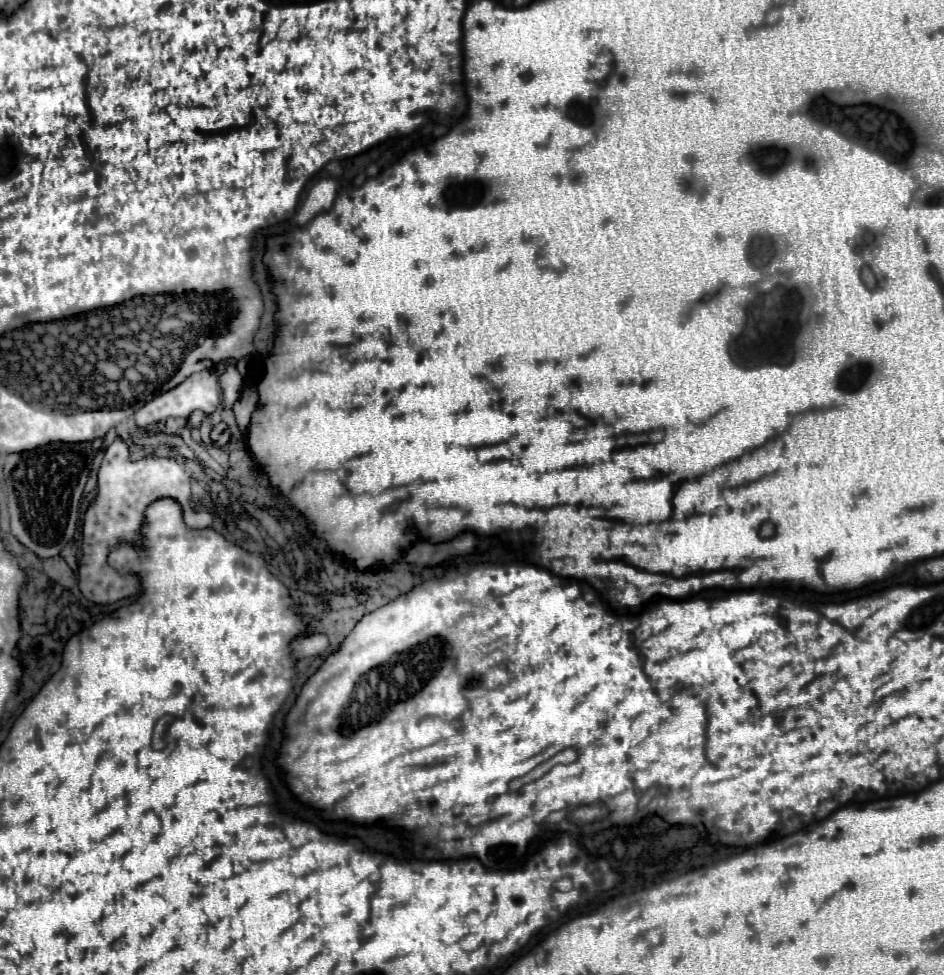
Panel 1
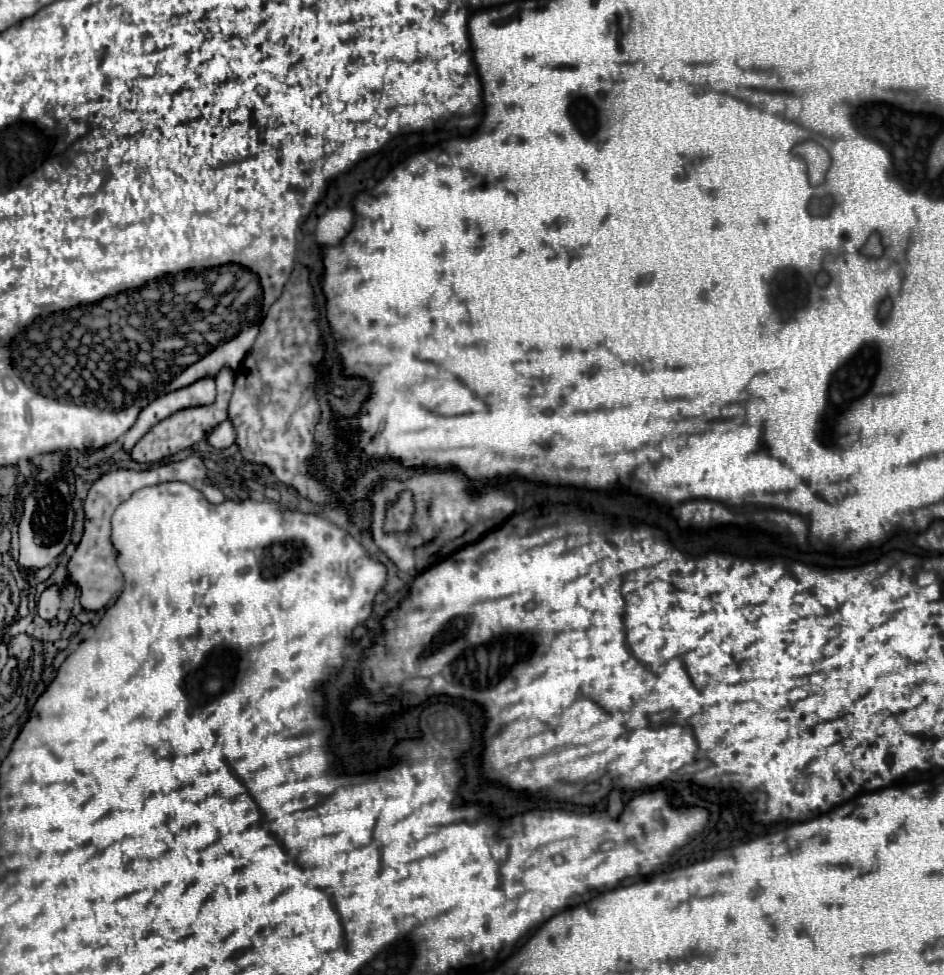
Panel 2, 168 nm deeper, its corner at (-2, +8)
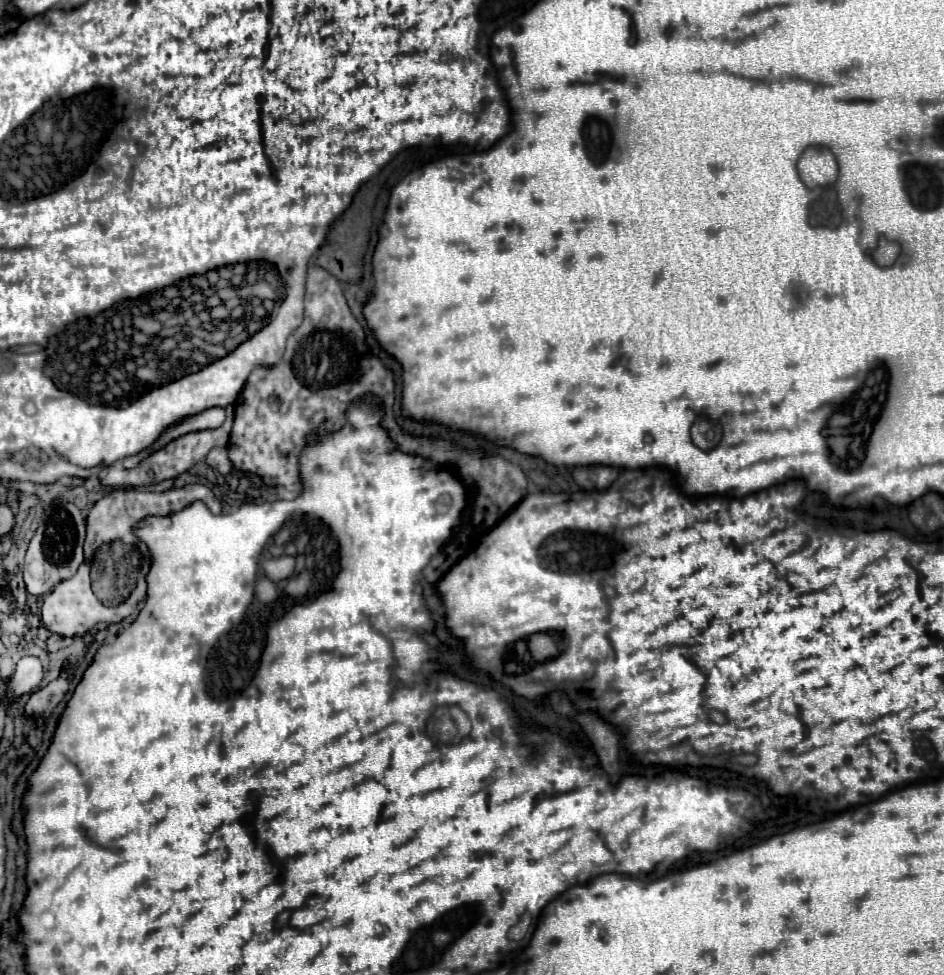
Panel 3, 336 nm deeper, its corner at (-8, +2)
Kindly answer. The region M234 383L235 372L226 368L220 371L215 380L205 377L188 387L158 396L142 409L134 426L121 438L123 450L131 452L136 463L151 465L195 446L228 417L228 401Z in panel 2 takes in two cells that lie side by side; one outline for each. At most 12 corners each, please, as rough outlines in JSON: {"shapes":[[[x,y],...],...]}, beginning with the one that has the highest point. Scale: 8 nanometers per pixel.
{"shapes":[[[235,372],[215,377],[214,404],[177,411],[134,445],[156,464],[207,438],[228,417]],[[208,377],[158,396],[142,409],[121,438],[123,450],[177,411],[212,405],[215,380]]]}

